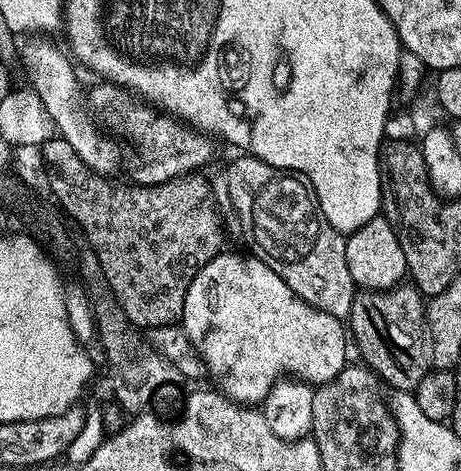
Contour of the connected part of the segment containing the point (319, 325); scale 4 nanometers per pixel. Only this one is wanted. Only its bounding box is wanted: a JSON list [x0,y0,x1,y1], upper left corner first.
[181,252,348,406]

